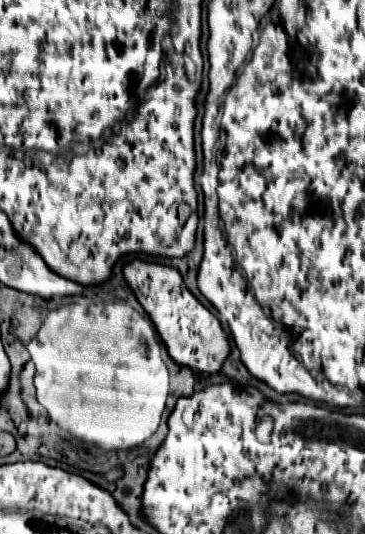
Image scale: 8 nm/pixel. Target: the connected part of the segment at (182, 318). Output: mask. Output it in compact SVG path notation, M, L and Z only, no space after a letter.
M134 260L124 266L124 278L134 290L138 302L150 314L162 342L168 348L168 354L176 364L184 364L206 374L220 372L220 366L228 356L226 334L220 326L220 320L192 296L178 270L154 262Z

